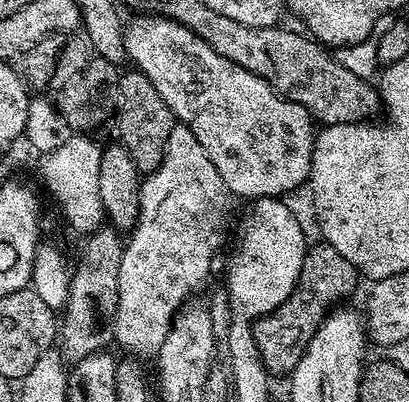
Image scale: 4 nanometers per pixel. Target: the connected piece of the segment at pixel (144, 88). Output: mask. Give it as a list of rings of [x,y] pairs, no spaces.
[[[124,72],[120,75],[119,141],[130,152],[141,175],[147,176],[162,164],[168,137],[178,123],[172,109],[166,104],[166,100],[162,100],[162,96],[158,96],[158,88],[150,84],[148,77],[139,72],[131,73]]]

